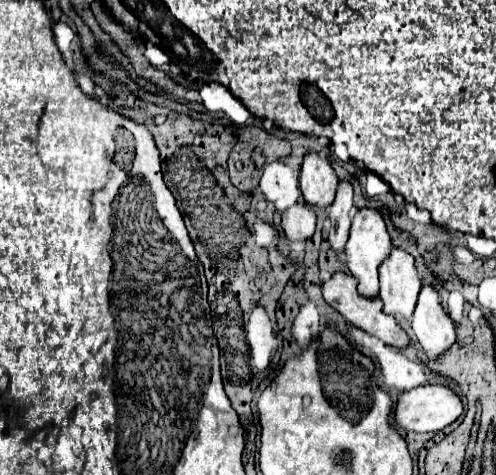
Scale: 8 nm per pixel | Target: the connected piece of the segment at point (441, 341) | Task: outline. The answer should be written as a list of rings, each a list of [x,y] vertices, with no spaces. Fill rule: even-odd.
[[[427,284],[421,288],[411,326],[429,360],[439,360],[455,342],[455,326],[441,308],[437,292]]]

